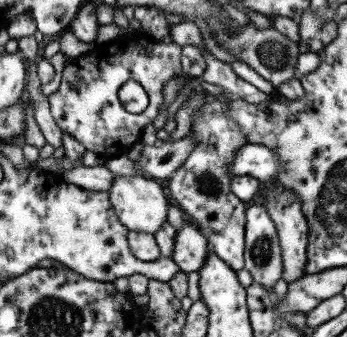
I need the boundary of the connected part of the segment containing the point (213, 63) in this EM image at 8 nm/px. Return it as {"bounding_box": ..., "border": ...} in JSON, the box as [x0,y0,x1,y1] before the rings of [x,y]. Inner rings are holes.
{"bounding_box":[200,45,268,104],"border":[[[200,45],[200,53],[205,61],[206,68],[200,75],[200,79],[211,85],[219,85],[225,92],[229,92],[233,97],[237,97],[247,103],[258,104],[268,98],[268,94],[259,91],[254,85],[241,79],[233,73],[231,66],[225,62],[217,60],[204,46]]]}

